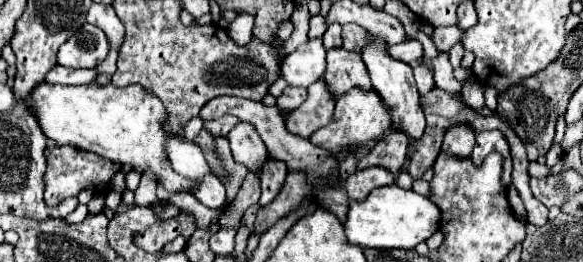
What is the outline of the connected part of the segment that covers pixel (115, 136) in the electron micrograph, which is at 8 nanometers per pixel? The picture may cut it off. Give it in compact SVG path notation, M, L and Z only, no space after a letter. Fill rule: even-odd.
M43 83L31 93L27 103L37 113L43 133L49 139L55 139L57 145L77 145L105 159L129 163L133 169L141 169L143 173L151 169L155 171L163 189L171 195L193 193L197 189L195 179L183 177L173 169L165 151L167 139L171 137L165 131L167 109L163 107L161 99L151 95L151 91L145 87L139 87L137 83L121 89L115 85L101 87L97 83L77 87Z

